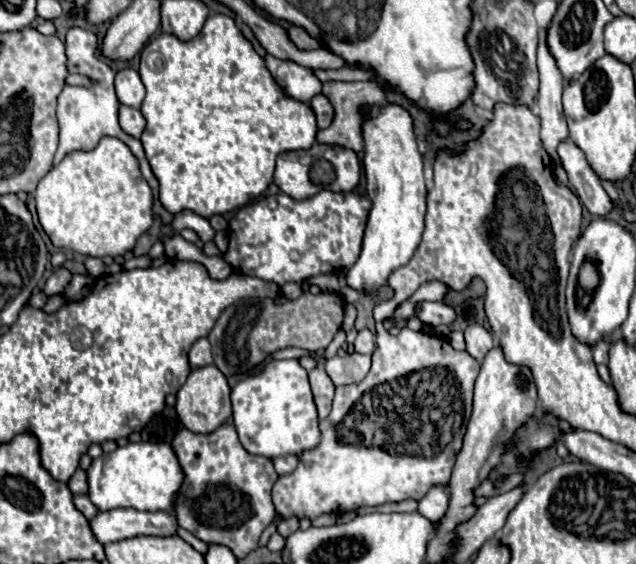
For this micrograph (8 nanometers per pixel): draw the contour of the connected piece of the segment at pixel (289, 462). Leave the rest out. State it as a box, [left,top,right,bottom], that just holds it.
[272,455,298,475]

